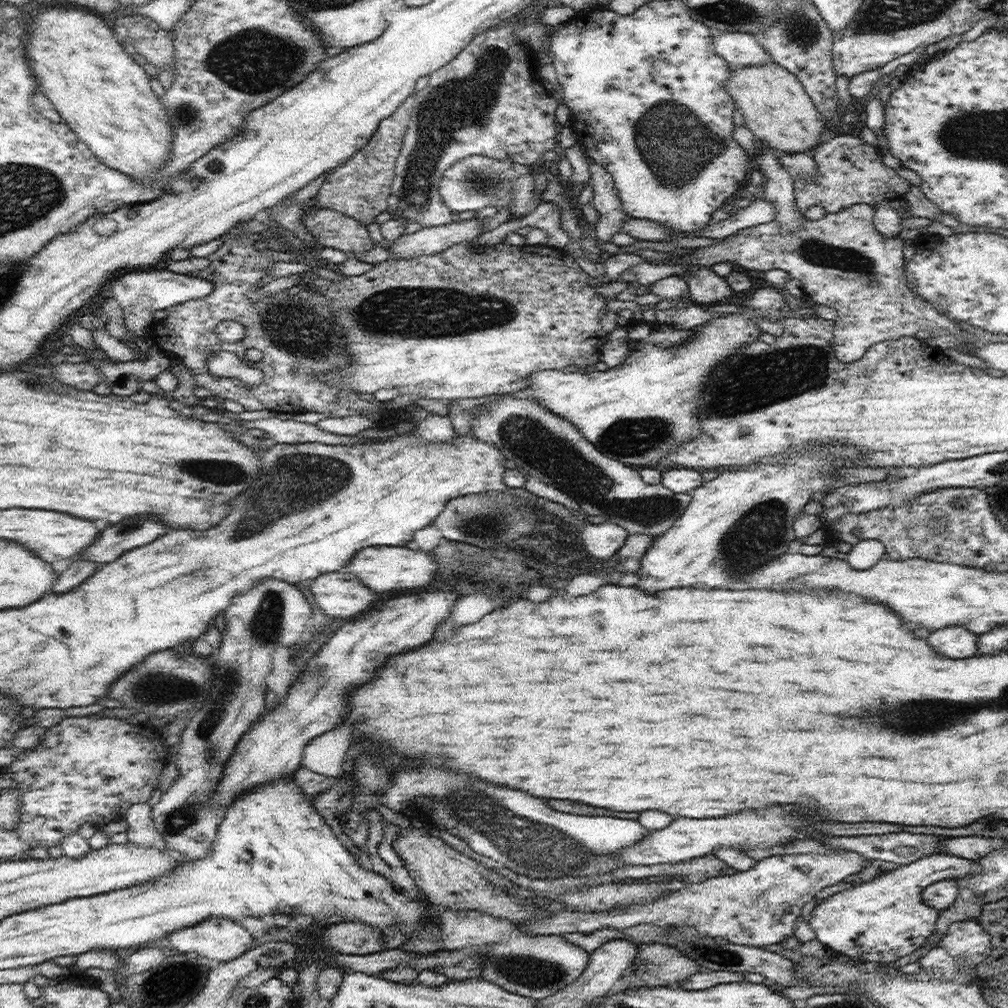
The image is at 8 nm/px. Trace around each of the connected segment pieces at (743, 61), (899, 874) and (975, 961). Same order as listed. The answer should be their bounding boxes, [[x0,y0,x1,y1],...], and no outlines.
[[713,32,771,70],[809,856,980,963],[919,920,990,983]]

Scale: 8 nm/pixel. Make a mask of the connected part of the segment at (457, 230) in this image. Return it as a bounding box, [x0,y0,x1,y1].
[389,219,483,259]

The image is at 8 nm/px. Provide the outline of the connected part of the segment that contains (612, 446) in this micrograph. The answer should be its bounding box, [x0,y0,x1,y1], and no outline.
[529,286,784,467]

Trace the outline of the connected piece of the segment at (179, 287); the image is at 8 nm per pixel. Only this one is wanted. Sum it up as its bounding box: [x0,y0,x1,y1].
[112,269,215,343]

